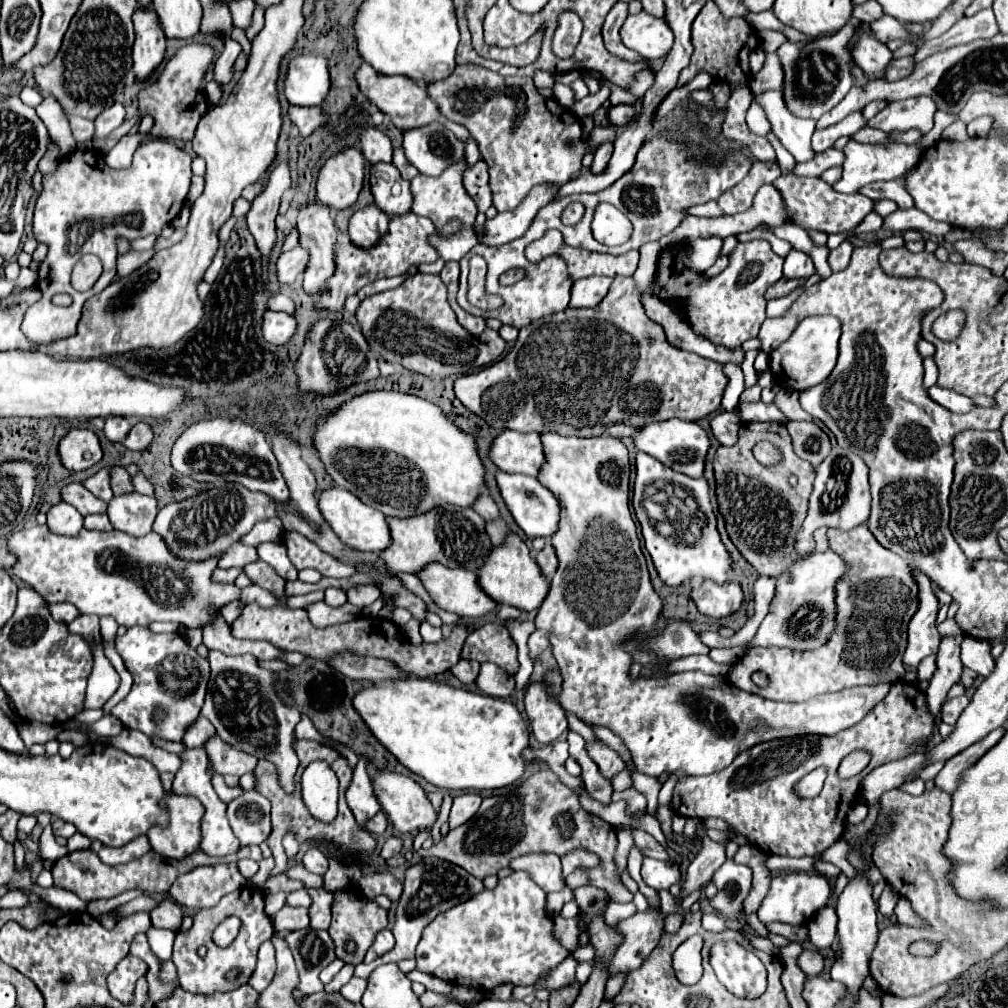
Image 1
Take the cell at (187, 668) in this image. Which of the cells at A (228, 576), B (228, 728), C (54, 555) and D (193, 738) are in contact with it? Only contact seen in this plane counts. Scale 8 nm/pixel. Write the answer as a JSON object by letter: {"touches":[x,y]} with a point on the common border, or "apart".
{"A":"apart","B":{"touches":[206,685]},"C":{"touches":[137,625]},"D":{"touches":[188,726]}}

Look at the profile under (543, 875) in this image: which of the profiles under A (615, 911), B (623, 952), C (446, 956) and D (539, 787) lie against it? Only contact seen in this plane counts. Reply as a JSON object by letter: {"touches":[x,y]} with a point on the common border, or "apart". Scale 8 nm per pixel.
{"A":"apart","B":"apart","C":{"touches":[532,879]},"D":{"touches":[535,852]}}

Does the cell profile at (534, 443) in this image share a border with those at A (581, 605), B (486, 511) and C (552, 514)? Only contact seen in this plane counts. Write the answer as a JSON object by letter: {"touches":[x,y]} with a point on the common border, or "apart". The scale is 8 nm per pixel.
{"A":{"touches":[543,452]},"B":"apart","C":{"touches":[517,473]}}

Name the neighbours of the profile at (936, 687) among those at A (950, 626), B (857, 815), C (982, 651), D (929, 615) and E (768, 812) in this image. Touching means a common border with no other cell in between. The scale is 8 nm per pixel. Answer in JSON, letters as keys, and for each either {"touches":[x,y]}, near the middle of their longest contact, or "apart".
{"A":{"touches":[953,636]},"B":"apart","C":{"touches":[960,651]},"D":{"touches":[939,645]},"E":{"touches":[925,699]}}

